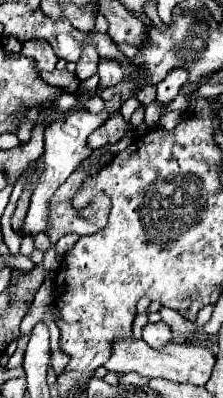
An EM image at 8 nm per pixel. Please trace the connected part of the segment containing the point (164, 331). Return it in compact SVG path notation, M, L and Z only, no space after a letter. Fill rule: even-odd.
M158 322L158 324L146 324L144 332L142 332L142 338L148 346L152 348L162 348L166 344L172 342L172 330L164 324L164 322Z

